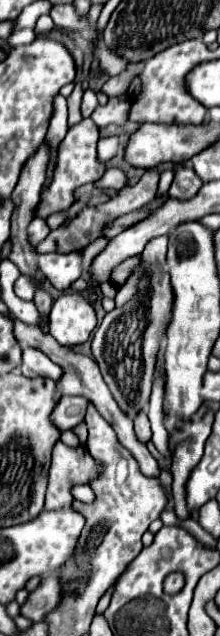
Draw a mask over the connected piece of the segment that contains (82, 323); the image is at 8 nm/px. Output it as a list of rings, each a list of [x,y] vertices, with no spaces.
[[[79,291],[63,293],[51,309],[49,333],[61,345],[85,343],[97,325],[97,315],[91,301]]]

